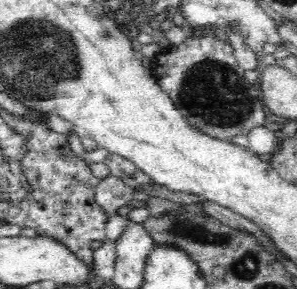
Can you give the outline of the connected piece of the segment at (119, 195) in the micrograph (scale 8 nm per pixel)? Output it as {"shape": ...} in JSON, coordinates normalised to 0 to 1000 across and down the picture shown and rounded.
{"shape":[[[367,602],[350,619],[337,619],[323,640],[320,689],[354,744],[374,751],[394,740],[404,716],[448,689],[451,657],[428,647],[404,619]]]}

